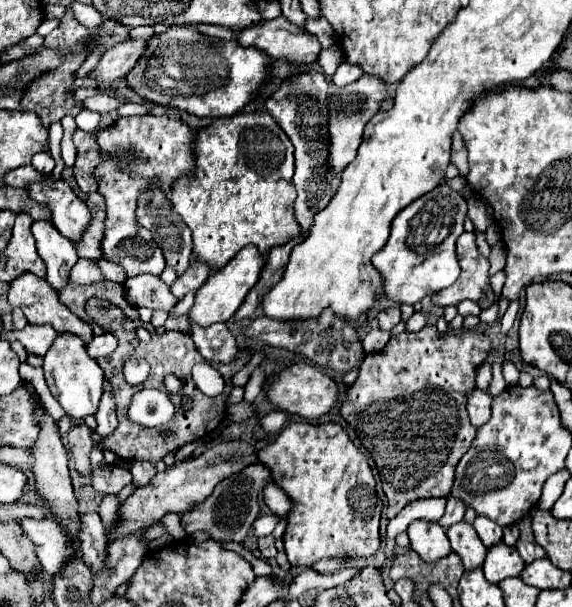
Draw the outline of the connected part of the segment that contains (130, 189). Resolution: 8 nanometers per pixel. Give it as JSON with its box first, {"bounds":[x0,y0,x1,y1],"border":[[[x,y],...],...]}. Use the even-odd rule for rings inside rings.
{"bounds":[95,115,195,279],"border":[[[141,115],[141,117],[121,117],[117,119],[111,127],[99,129],[95,133],[97,145],[101,151],[109,153],[109,159],[105,159],[109,165],[107,173],[101,173],[101,167],[95,169],[95,179],[99,185],[99,193],[105,197],[107,205],[107,217],[105,217],[105,237],[101,241],[101,253],[103,259],[119,263],[127,279],[141,275],[141,273],[151,273],[151,275],[161,275],[165,269],[165,257],[157,243],[153,241],[151,233],[141,227],[135,219],[135,211],[139,205],[141,193],[145,193],[149,187],[149,181],[159,181],[159,189],[169,195],[173,183],[181,177],[187,175],[189,179],[195,179],[195,131],[167,115]],[[119,161],[125,161],[127,169],[119,165]]]}

